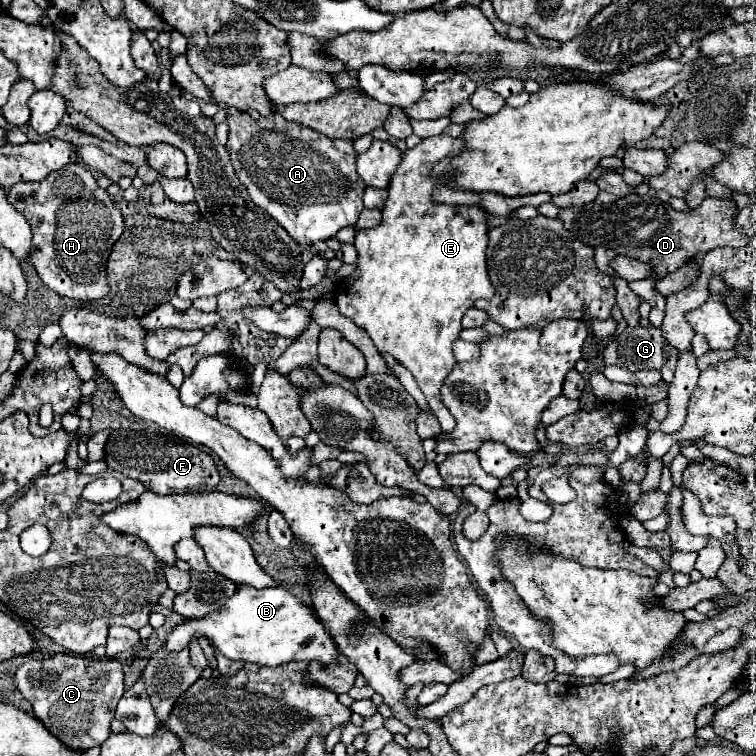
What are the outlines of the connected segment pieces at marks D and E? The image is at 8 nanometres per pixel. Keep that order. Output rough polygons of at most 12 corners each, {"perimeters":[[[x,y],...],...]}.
{"perimeters":[[[652,194],[564,208],[586,246],[646,262],[629,286],[660,326],[656,280],[718,246],[744,248],[736,202],[678,212]],[[462,138],[402,154],[354,238],[340,314],[412,372],[442,430],[462,316],[494,298],[488,216],[432,176]]]}

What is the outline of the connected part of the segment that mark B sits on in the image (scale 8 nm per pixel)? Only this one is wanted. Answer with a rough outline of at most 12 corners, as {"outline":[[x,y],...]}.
{"outline":[[240,588],[168,636],[204,634],[232,660],[278,666],[340,652],[284,588]]}

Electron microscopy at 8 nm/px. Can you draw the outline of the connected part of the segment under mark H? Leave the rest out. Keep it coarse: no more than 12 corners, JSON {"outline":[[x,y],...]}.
{"outline":[[86,166],[18,182],[30,262],[54,292],[108,294],[122,212]]}

